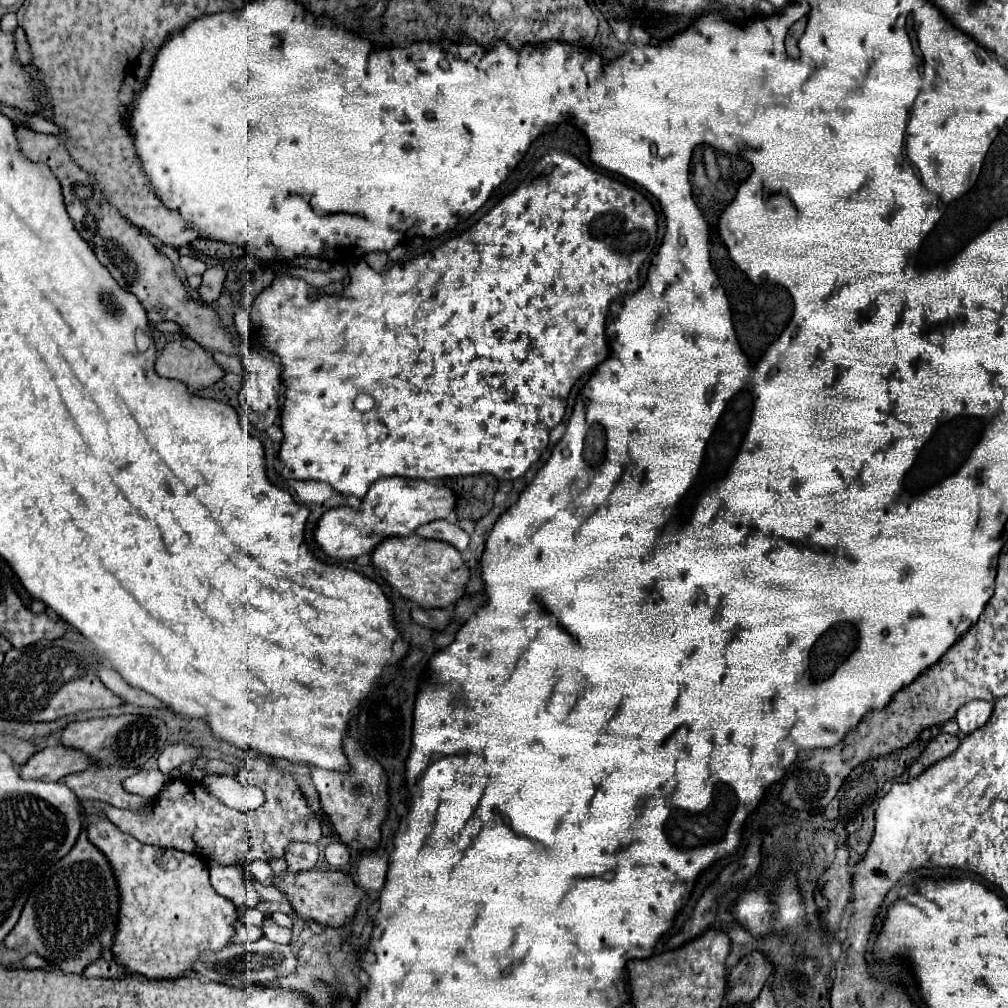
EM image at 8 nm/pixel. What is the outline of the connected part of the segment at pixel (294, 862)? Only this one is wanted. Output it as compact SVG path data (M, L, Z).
M292 843L292 847L288 847L286 863L288 863L288 871L292 875L302 873L302 871L312 871L316 861L318 861L318 847L316 845Z

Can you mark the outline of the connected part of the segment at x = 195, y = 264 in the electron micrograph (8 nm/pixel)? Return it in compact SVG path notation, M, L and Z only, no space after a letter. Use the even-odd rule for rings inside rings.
M180 257L180 271L188 279L190 275L200 275L206 271L206 263L196 257Z

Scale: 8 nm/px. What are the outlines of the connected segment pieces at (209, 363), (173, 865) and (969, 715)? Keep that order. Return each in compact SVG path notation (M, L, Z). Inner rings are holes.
M192 339L168 343L164 351L158 355L154 369L160 377L184 383L190 391L210 387L224 377L224 371L216 365L212 355L208 355ZM178 363L180 363L180 373L178 373Z
M84 817L84 825L88 827L88 839L108 857L120 881L120 931L116 933L112 953L126 973L144 975L148 979L178 979L194 969L194 963L202 953L220 951L232 943L232 937L236 935L234 923L238 921L236 907L232 907L230 899L224 899L214 891L208 877L208 865L196 855L178 849L144 845L138 839L122 833L106 817Z
M970 701L956 713L956 723L962 733L972 733L982 727L992 715L992 703L988 701Z

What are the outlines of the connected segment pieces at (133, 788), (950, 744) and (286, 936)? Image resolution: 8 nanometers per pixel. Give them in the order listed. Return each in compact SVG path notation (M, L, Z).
M138 771L136 775L128 777L122 781L122 787L128 791L128 793L134 793L134 795L140 795L140 797L156 797L156 791L168 783L170 779L164 775L160 775L160 771Z
M940 733L940 737L936 739L936 743L928 745L924 749L924 753L920 755L920 761L926 763L926 765L932 765L944 757L948 757L952 751L956 751L958 747L958 737L952 737L952 735L946 735L946 733Z
M264 919L264 925L262 925L262 931L264 931L264 937L270 939L270 941L276 941L276 943L282 943L282 945L288 945L290 939L292 939L292 931L290 929L284 929L280 925L276 925L272 919Z

